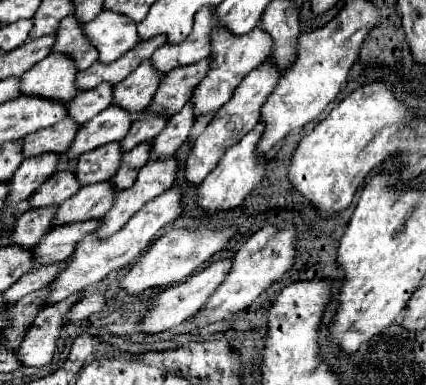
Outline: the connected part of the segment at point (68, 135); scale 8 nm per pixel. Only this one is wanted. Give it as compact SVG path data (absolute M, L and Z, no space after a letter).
M66 117L58 125L50 129L40 129L38 133L30 133L22 139L22 153L24 157L36 157L42 153L64 153L74 139L78 127Z

